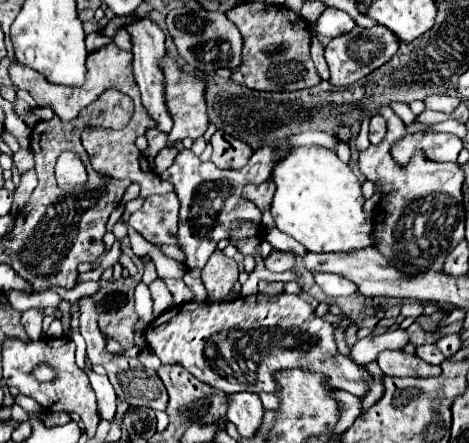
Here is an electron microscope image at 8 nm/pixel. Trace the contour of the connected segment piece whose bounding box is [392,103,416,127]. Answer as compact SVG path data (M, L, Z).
M392 103L392 109L394 109L394 113L404 121L406 127L412 125L412 123L416 123L416 115L410 111L408 105L404 105L404 103Z

